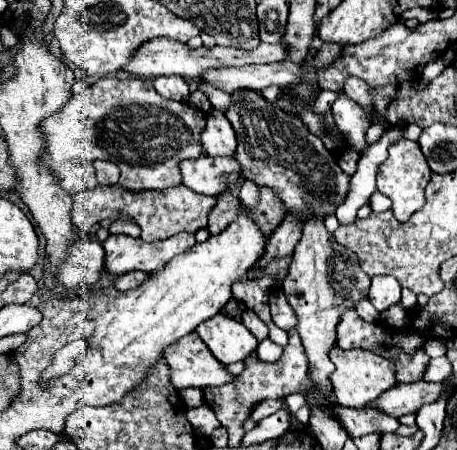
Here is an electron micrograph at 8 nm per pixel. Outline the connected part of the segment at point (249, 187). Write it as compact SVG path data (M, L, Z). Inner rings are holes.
M244 181L242 189L240 189L240 201L244 207L254 207L256 205L256 195L258 195L258 187L252 181Z

